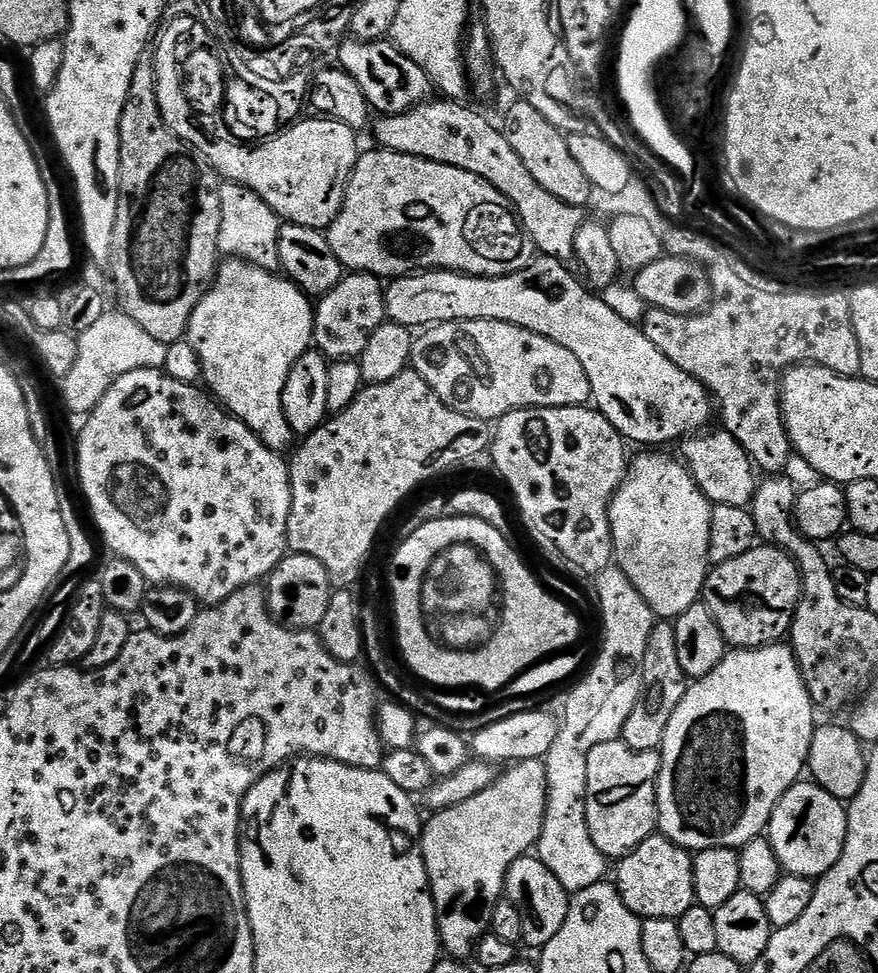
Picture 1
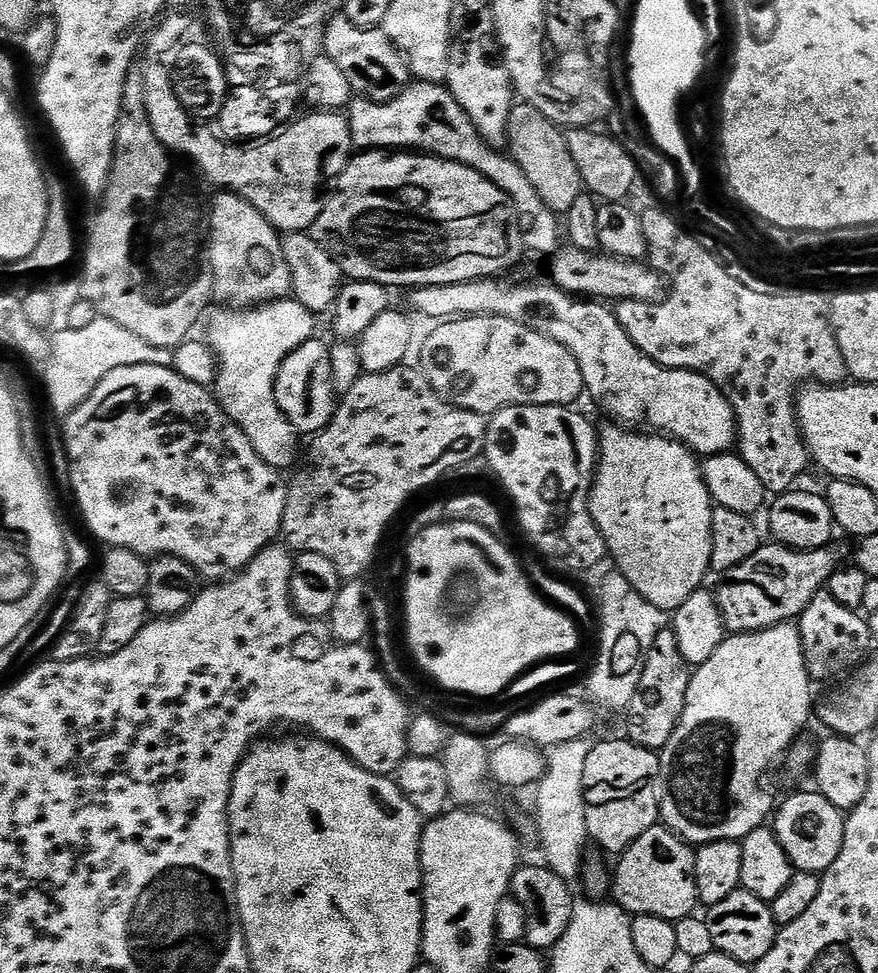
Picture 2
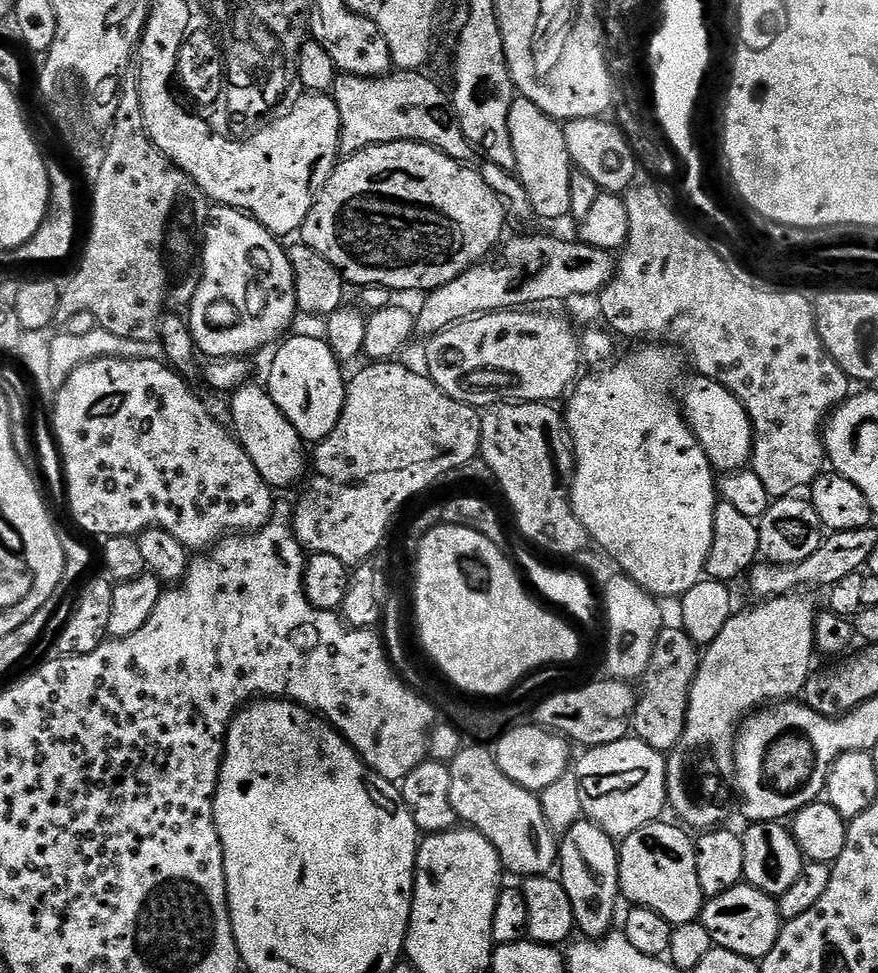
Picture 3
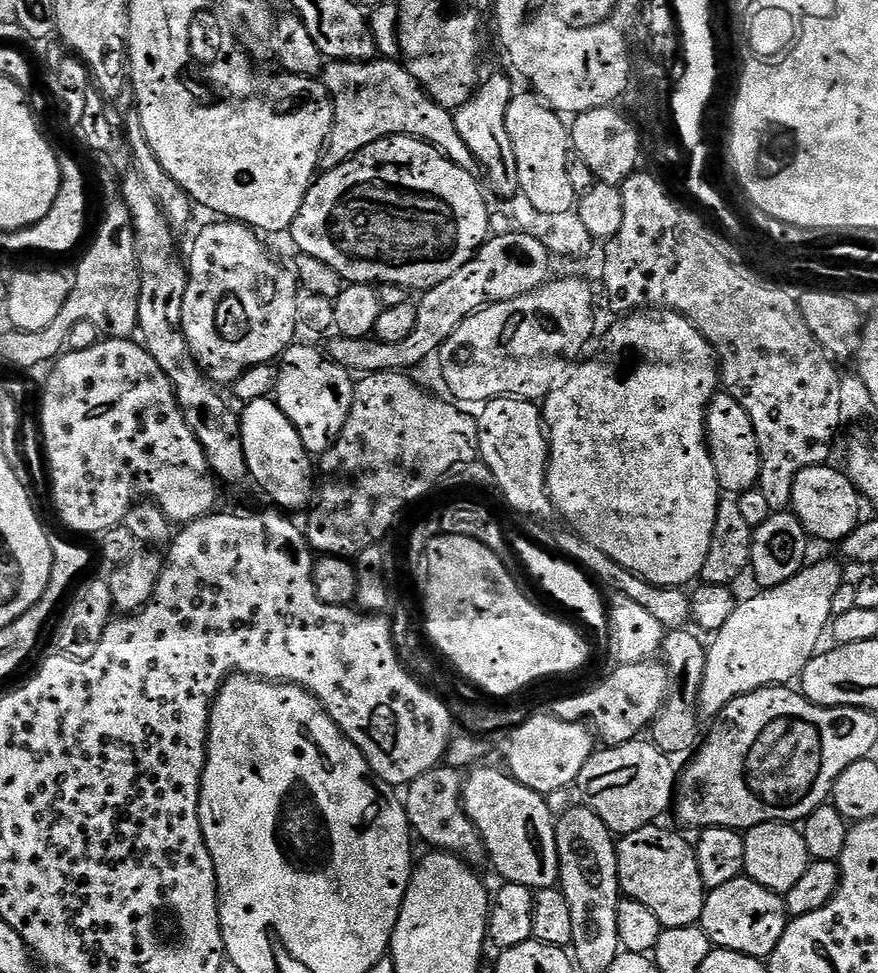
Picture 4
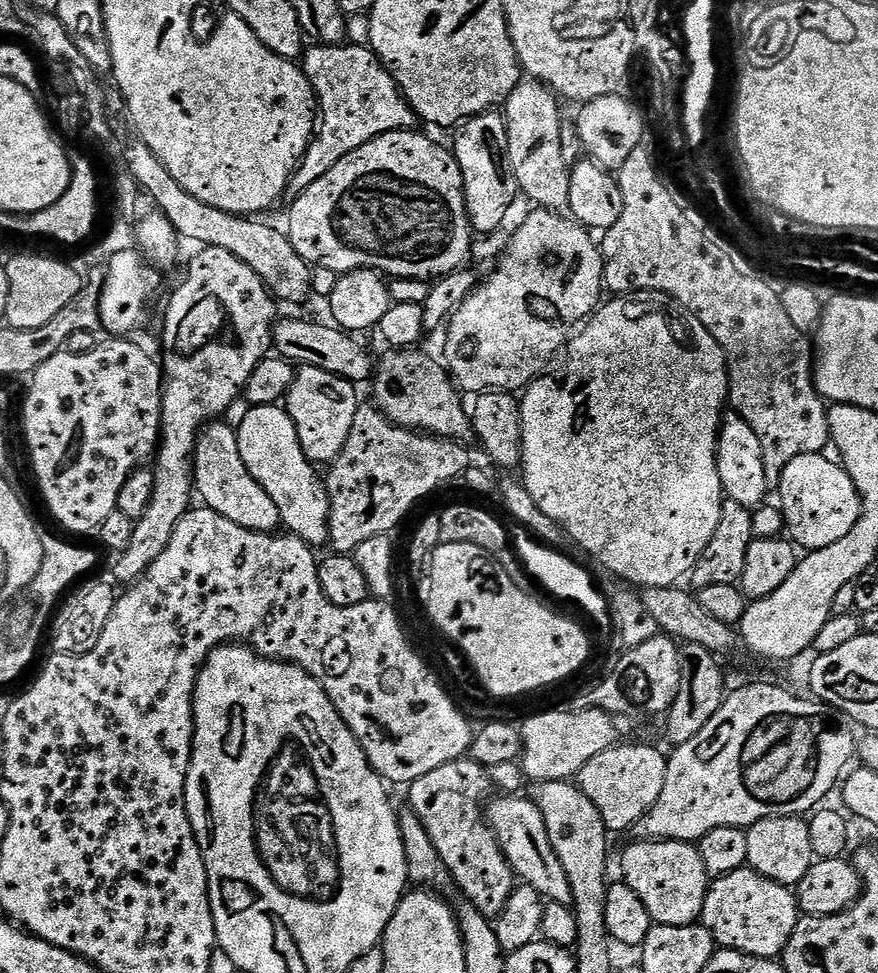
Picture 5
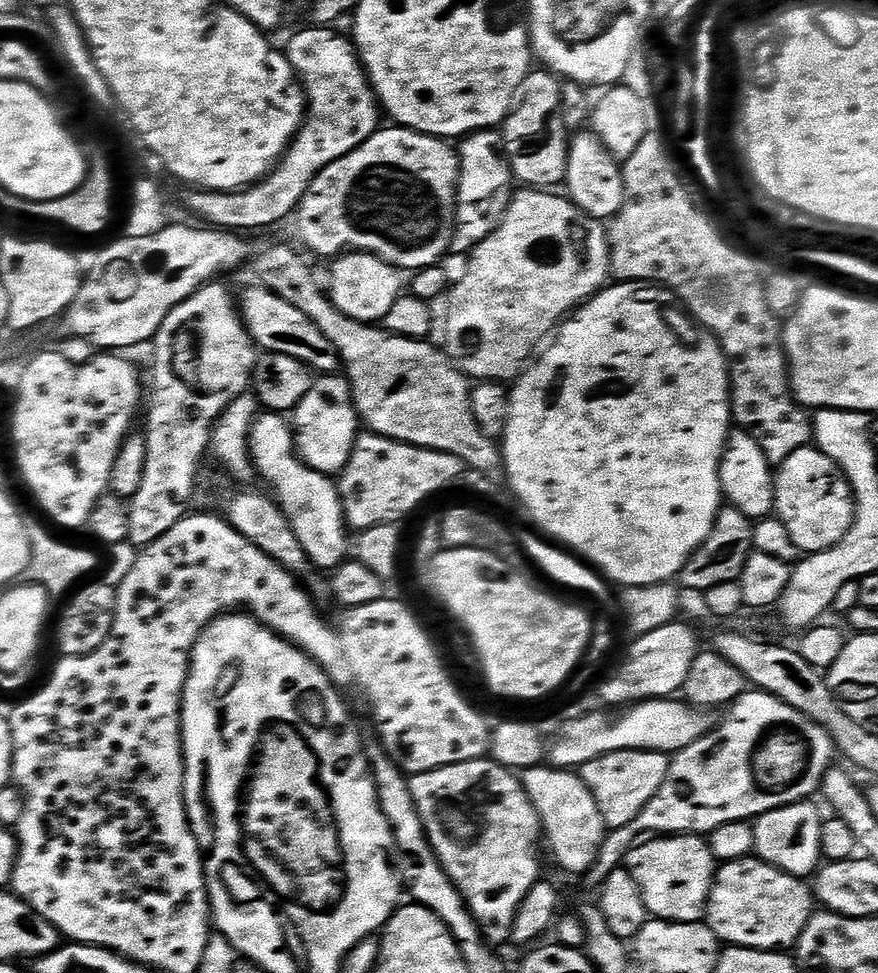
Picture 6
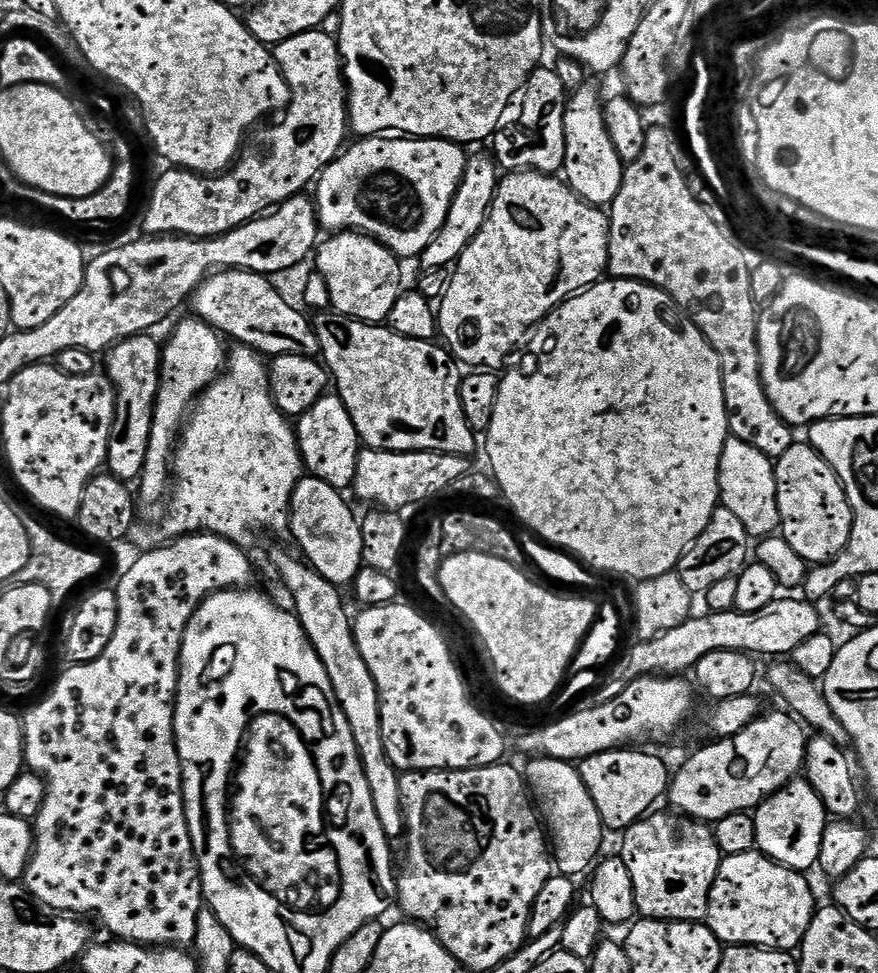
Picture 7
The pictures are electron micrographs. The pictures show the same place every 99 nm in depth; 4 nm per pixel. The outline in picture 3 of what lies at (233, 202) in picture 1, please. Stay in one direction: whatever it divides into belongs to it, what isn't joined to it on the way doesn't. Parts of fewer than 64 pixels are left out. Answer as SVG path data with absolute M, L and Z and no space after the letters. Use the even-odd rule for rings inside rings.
M225 204L209 207L208 224L204 228L203 272L198 290L187 309L189 312L186 313L186 323L192 332L193 342L203 355L205 352L205 357L248 358L253 355L251 352L267 344L275 345L289 331L287 328L291 326L292 319L298 316L294 270L288 261L285 245L280 244L283 243L268 232L266 226L262 226L248 213L228 208Z

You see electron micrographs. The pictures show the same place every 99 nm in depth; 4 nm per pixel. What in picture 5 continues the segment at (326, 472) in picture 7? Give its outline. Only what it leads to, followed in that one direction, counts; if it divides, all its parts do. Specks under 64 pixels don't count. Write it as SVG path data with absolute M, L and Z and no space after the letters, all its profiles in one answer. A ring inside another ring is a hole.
M309 364L296 368L296 377L286 397L286 410L298 430L298 442L313 465L331 465L338 458L338 454L342 454L342 446L346 446L346 438L350 438L350 426L354 426L354 414L362 406L362 400L356 397L356 392L357 385L338 374L330 374L330 370L318 370L318 366Z

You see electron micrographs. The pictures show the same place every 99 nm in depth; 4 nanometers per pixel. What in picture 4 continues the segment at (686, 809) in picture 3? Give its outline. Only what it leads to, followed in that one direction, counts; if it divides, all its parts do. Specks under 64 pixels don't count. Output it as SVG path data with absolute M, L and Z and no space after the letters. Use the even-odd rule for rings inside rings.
M832 560L811 564L801 568L794 578L757 591L757 596L749 600L741 599L726 626L711 637L700 691L700 708L708 711L709 717L719 716L734 698L757 692L759 688L791 685L817 655L820 639L826 636L833 619L834 593L842 576Z

